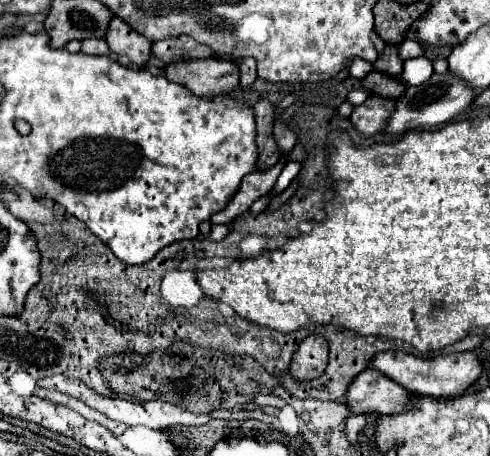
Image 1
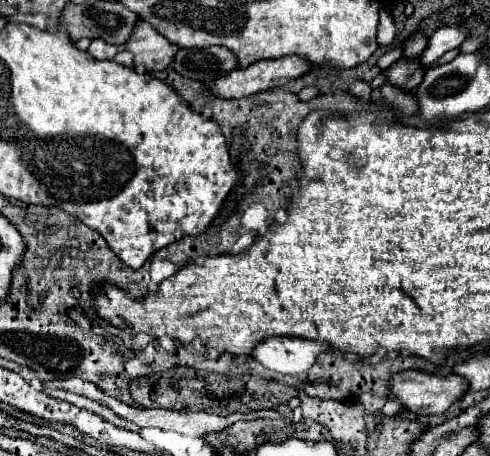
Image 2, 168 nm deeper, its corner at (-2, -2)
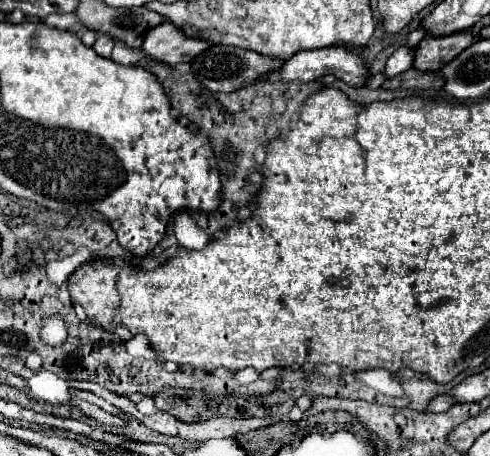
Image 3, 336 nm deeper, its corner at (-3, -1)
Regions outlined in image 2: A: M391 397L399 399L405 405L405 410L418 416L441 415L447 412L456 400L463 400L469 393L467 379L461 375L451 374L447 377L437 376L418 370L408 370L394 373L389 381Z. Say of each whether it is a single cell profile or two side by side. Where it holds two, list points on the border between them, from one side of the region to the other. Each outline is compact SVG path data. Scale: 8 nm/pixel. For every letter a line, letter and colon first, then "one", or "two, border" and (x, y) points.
A: one

